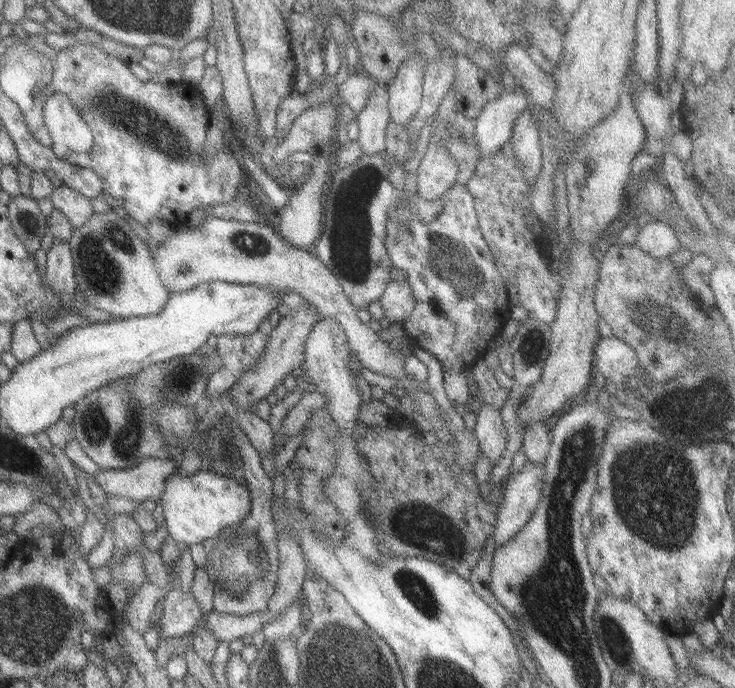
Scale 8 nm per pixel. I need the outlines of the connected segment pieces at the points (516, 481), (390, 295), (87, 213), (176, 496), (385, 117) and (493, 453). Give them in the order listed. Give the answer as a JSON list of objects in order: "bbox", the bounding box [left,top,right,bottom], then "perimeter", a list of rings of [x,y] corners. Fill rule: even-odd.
[{"bbox":[493,462,545,547],"perimeter":[[[527,462],[523,469],[507,477],[497,503],[493,532],[496,547],[513,537],[530,520],[541,500],[545,478],[544,463]]]},{"bbox":[379,275,415,326],"perimeter":[[[393,275],[379,300],[384,309],[384,318],[388,318],[391,325],[403,326],[415,306],[409,283],[394,281]]]},{"bbox":[50,185,94,229],"perimeter":[[[62,185],[54,188],[50,200],[54,204],[54,209],[60,211],[74,229],[88,223],[88,219],[94,214],[91,200],[68,188],[68,186]]]},{"bbox":[158,469,251,547],"perimeter":[[[203,469],[190,477],[182,477],[175,472],[167,480],[158,500],[164,510],[169,536],[178,544],[188,547],[192,544],[209,544],[224,528],[240,523],[251,511],[251,491],[247,487],[236,479],[218,476],[211,470]]]},{"bbox":[356,82,390,155],"perimeter":[[[375,82],[375,91],[365,107],[356,114],[358,144],[366,155],[385,152],[385,132],[390,123],[388,108],[389,92],[386,84]]]},{"bbox":[475,403,507,465],"perimeter":[[[483,403],[482,409],[478,411],[475,434],[478,447],[480,447],[480,457],[488,458],[492,465],[502,459],[505,454],[507,444],[507,434],[504,425],[502,425],[502,417],[500,410]]]}]

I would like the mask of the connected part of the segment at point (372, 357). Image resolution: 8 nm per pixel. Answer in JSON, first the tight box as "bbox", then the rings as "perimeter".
{"bbox":[149,217,410,382],"perimeter":[[[210,217],[196,228],[187,224],[181,228],[173,228],[170,237],[162,244],[155,241],[151,243],[154,246],[149,248],[150,255],[158,269],[160,280],[170,295],[186,292],[199,284],[212,281],[298,292],[316,309],[320,317],[341,326],[350,352],[361,362],[361,366],[382,376],[391,376],[404,382],[410,380],[403,367],[408,352],[405,349],[397,353],[391,351],[390,342],[385,341],[378,332],[358,318],[352,303],[348,301],[348,296],[344,294],[330,269],[320,262],[311,249],[304,251],[284,243],[273,222],[248,223]]]}

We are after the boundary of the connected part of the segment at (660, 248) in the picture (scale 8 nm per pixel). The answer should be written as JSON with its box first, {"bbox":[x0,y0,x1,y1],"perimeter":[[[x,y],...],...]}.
{"bbox":[635,220,681,259],"perimeter":[[[664,220],[642,221],[635,244],[654,259],[671,256],[681,248],[674,228]]]}

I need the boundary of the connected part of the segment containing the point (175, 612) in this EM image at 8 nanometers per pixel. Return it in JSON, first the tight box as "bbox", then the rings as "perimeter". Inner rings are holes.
{"bbox":[157,584,202,640],"perimeter":[[[174,584],[160,602],[164,606],[164,613],[157,624],[160,640],[183,637],[193,632],[202,613],[192,595],[184,593],[179,584]]]}

